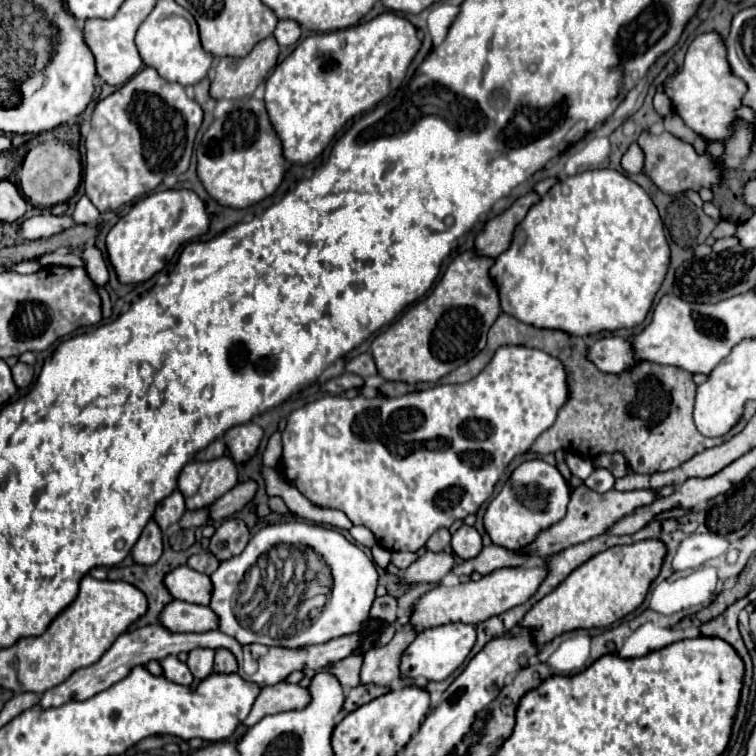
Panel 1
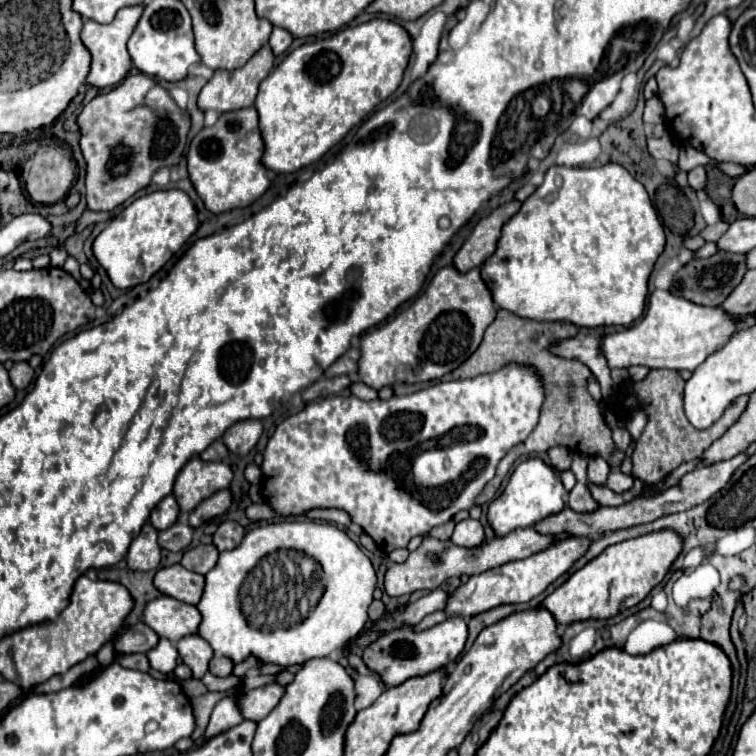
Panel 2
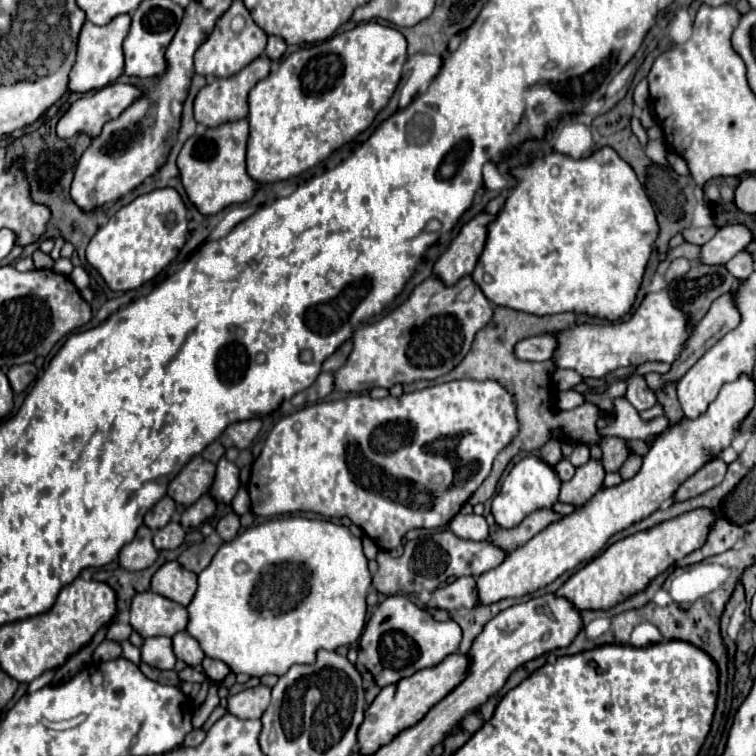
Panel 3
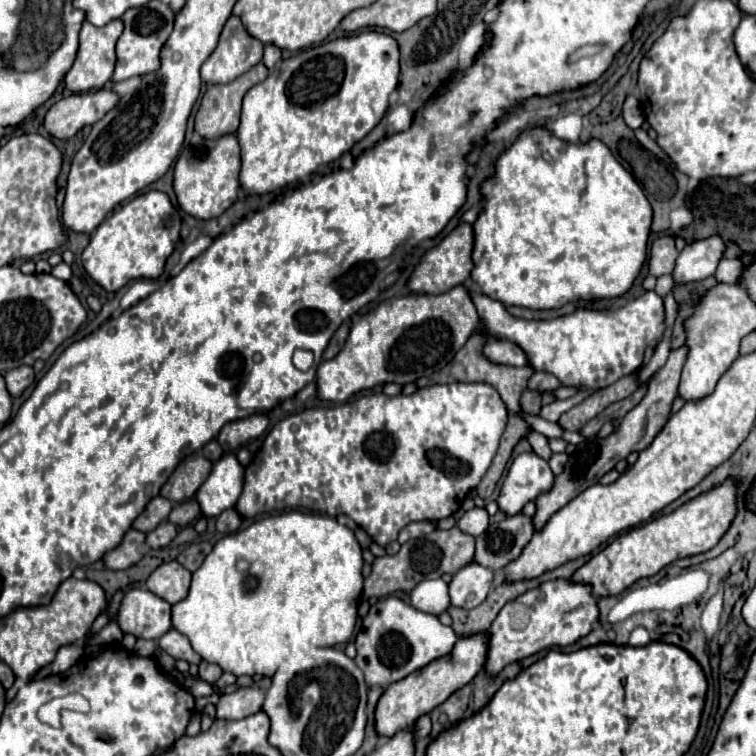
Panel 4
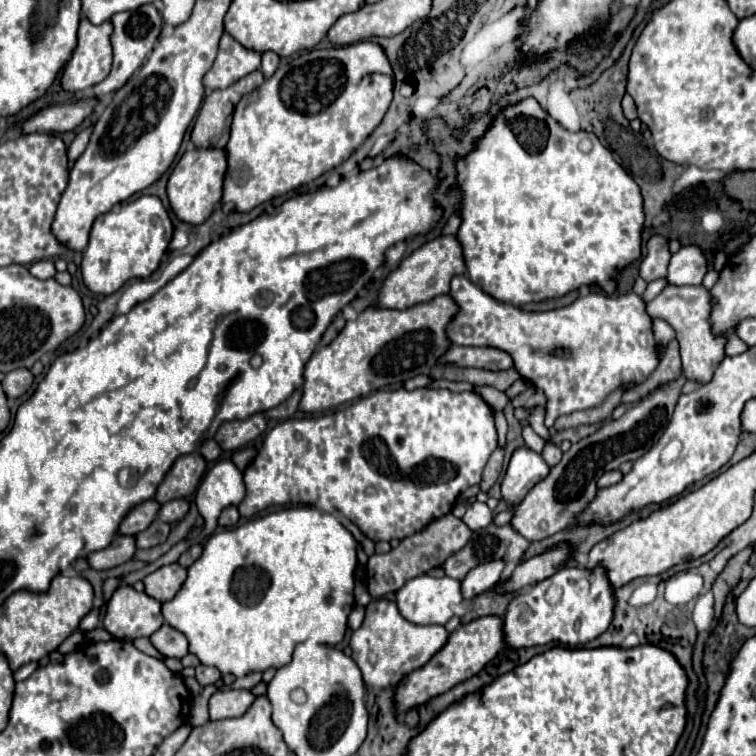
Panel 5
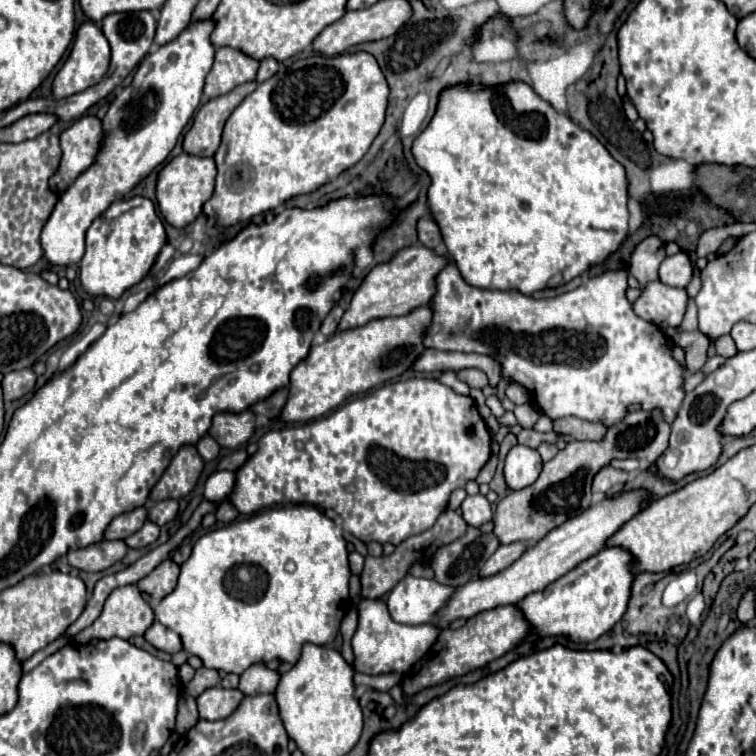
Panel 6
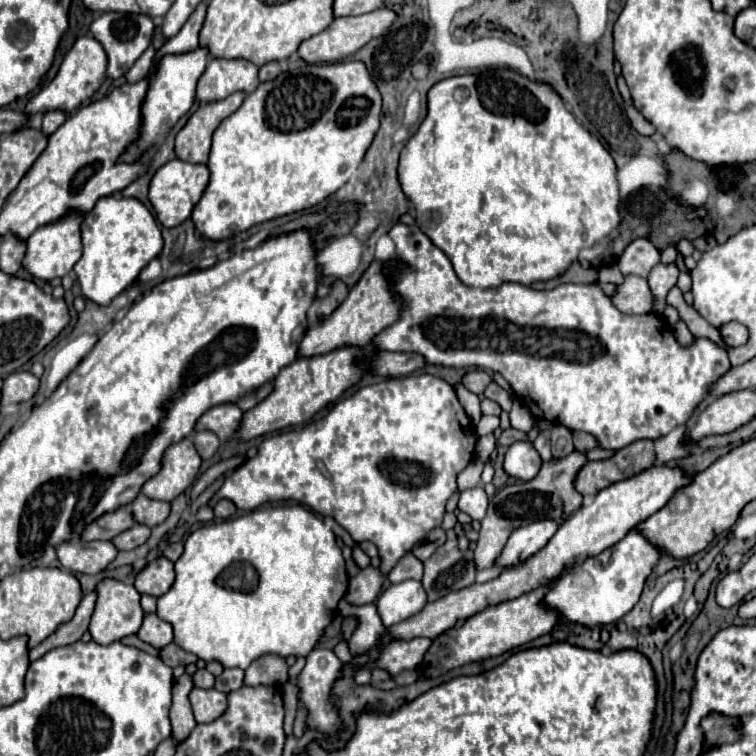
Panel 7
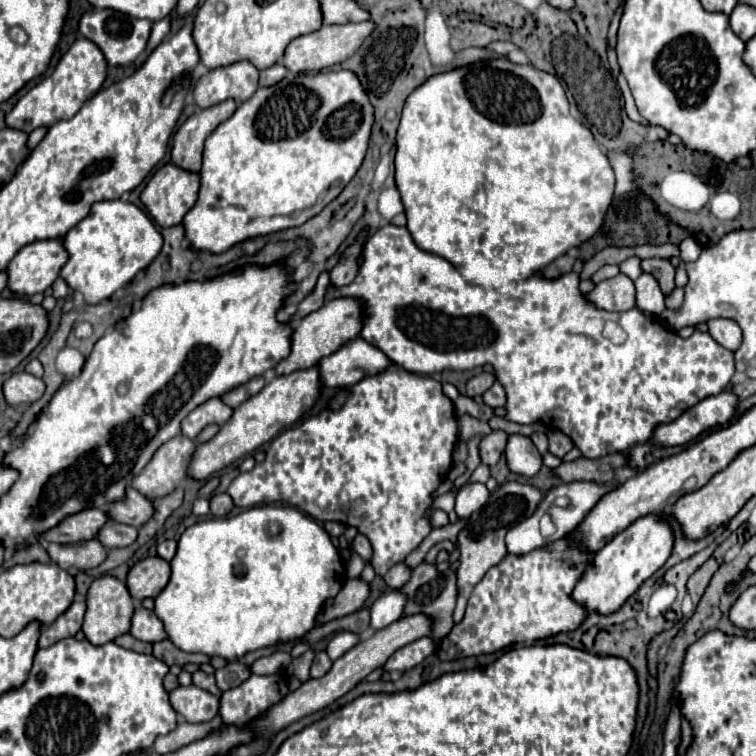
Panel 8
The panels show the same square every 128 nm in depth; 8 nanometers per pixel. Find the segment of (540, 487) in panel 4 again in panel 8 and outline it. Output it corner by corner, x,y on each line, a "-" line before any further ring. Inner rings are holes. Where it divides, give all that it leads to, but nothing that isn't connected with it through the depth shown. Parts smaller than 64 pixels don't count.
512,434
508,438
508,446
506,446
506,452
504,454
506,454
508,468
512,472
516,472
516,474
534,476
542,468
540,452
536,450
536,446
532,444
532,440
528,436

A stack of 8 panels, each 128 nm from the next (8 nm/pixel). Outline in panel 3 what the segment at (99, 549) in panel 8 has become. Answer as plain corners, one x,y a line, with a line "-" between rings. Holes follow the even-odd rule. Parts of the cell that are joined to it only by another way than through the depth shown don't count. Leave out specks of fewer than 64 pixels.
140,526
136,538
120,550
118,562
126,570
144,570
150,568
158,558
158,550
152,544
152,530
148,526
-
124,552
124,554
122,554

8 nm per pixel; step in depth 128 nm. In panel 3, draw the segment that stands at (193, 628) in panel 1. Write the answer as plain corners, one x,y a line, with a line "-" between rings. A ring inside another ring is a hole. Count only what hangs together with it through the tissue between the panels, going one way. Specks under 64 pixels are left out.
142,592
132,598
130,624
144,638
174,636
188,626
188,612
182,604
156,592

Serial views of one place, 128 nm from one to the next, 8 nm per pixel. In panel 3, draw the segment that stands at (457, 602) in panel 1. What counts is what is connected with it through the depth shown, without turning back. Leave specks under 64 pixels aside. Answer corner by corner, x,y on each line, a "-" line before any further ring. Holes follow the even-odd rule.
740,376
740,380
732,384
724,384
718,398
710,404
708,412
700,416
700,420
684,418
678,426
664,430
650,452
644,456
642,470
632,478
624,480
620,486
602,488
586,506
564,516
560,522
550,524
544,532
536,534
524,546
516,548
504,564
494,570
484,572
484,576
476,578
478,604
494,604
504,598
520,598
532,594
548,584
552,584
558,576
576,566
592,560
606,544
610,536
628,528
636,520
650,516
658,506
672,498
676,488
700,470
708,460
712,460
720,450
728,448
730,442
738,436
740,420
750,412
754,404
754,384
752,378

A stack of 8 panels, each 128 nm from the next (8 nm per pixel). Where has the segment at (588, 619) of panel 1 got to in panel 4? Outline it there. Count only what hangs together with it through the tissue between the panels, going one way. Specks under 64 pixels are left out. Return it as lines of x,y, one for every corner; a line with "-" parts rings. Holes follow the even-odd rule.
726,480
718,488
682,504
678,510
658,516
644,526
628,530
626,534
620,534
604,550
594,554
582,568
578,568
572,576
572,582
592,586
592,594
598,598
618,596
636,580
654,576
658,570
662,570
676,558
686,558
714,548
728,530
734,514
736,484
732,480

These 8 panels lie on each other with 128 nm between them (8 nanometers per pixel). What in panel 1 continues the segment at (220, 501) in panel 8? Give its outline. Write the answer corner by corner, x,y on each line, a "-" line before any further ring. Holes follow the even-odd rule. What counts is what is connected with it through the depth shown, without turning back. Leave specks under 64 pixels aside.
240,518
224,520
210,538
210,552
218,562
238,556
250,542
250,530

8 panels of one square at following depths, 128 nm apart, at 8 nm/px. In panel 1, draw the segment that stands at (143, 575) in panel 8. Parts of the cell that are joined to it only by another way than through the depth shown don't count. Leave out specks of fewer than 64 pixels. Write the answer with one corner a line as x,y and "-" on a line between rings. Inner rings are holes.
178,566
166,576
166,588
176,600
208,606
212,600
212,580
210,576
192,570
190,566

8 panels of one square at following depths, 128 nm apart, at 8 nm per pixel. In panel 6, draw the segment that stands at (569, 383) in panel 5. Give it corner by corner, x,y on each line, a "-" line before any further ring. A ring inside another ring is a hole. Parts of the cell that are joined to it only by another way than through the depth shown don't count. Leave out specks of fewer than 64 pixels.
450,260
450,264
436,276
436,294
432,300
434,318
424,344
426,348
446,352
478,352
498,358
504,376
522,384
528,390
530,400
552,420
578,416
584,420
604,420
608,426
626,416
628,404
638,402
644,410
662,408
664,418
672,422
684,398
684,368
670,356
670,340
660,334
658,326
638,318
632,310
632,304
626,298
624,274
624,270
604,272
572,292
550,300
534,300
520,292
496,292
470,286
458,272
454,260

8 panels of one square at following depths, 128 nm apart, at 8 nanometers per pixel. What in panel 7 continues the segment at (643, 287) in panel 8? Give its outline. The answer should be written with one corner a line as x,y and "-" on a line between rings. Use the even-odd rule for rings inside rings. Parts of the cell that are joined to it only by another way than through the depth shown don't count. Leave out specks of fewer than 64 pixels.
672,262
672,264
656,264
656,268
652,268
650,276
648,276
648,284
656,296
656,312
664,312
664,300
666,294
676,286
678,282
678,274
680,268

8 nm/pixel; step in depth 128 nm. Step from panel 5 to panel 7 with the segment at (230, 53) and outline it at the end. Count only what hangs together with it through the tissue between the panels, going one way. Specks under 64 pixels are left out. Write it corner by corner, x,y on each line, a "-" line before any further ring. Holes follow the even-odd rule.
212,58
206,72
198,80
196,98
200,102
214,102
232,92
252,92
258,86
258,66
248,60

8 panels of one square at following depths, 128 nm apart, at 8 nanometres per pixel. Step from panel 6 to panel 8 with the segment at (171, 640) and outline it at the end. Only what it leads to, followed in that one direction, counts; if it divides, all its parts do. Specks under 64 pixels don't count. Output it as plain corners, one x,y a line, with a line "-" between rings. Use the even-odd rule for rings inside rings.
138,608
132,616
132,628
130,628
130,634
142,642
162,642
168,638
166,630
164,630
164,624
162,620
152,612
152,610
146,610
146,608

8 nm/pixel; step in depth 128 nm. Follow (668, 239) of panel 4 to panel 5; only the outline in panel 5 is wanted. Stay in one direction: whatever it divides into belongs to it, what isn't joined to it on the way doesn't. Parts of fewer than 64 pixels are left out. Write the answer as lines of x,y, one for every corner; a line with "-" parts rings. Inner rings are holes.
652,236
646,244
646,256
642,258
642,264
640,264
640,276
646,282
664,278
668,272
670,256
672,254
668,250
668,240
664,236

